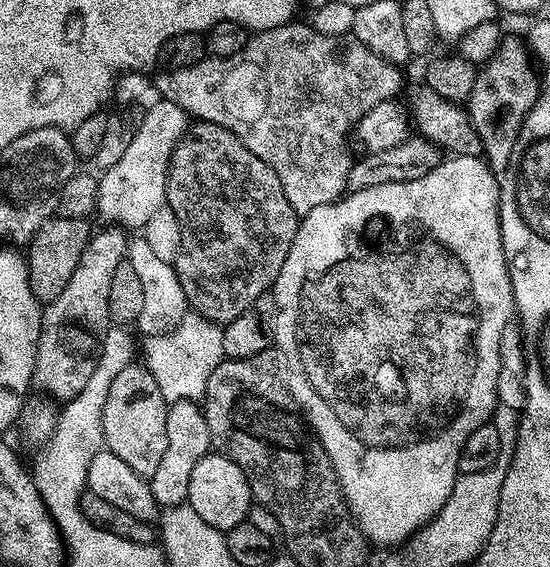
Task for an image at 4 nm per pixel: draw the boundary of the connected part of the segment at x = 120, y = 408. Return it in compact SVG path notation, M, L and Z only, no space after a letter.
M132 362L116 375L103 406L101 438L115 458L121 458L135 474L153 476L167 450L167 414L169 409L159 390L159 382L144 363Z

